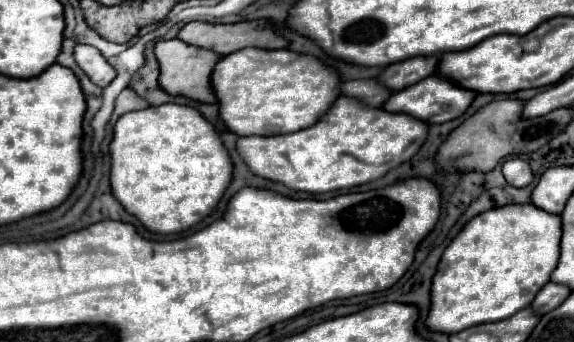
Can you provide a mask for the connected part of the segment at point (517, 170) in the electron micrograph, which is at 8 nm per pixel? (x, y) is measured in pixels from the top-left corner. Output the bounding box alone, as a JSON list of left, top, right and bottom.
[502,160,532,188]

